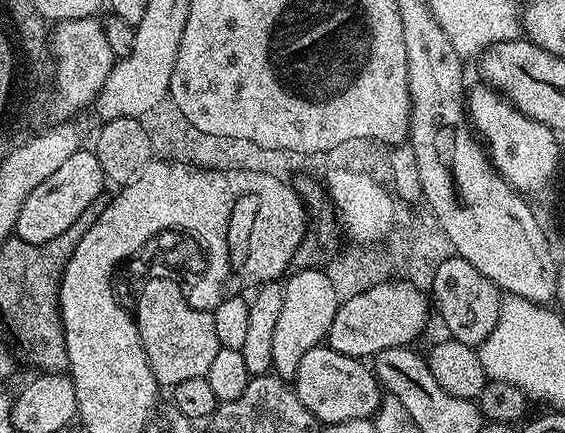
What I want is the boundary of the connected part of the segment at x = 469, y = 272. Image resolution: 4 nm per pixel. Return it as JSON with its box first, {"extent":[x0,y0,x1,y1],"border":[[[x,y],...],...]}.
{"extent":[429,257,501,348],"border":[[[452,257],[441,262],[433,273],[429,295],[433,300],[434,310],[435,307],[439,310],[439,315],[447,326],[446,334],[450,338],[478,348],[489,337],[489,333],[493,333],[499,316],[501,292],[493,281],[489,281],[489,277],[485,277],[485,273],[477,273],[477,269],[469,265],[469,261]]]}

